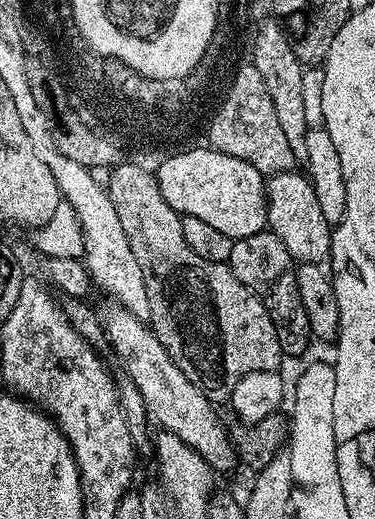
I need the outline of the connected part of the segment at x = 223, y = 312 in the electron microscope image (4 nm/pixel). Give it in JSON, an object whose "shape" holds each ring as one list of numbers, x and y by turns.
{"shape":[[122,164,115,167,109,176,110,201,112,206,116,206,116,214,120,214,120,226,124,234,128,234,128,246,132,246,136,262,140,262,140,274,144,274,150,307,148,323,188,382,195,384,211,402,226,402,236,382,240,382,244,374,279,371,284,363,280,338,276,338,276,326,262,299,235,278,229,263,208,262,200,258,200,254,196,254,188,242,184,242,182,216,168,206,164,194,160,194,157,175,142,164]]}

